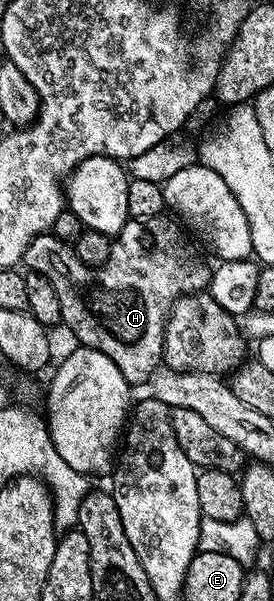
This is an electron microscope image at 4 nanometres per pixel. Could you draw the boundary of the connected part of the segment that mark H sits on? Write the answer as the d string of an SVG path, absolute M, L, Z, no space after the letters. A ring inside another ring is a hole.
M168 215L151 217L150 219L130 219L124 224L123 231L112 241L112 250L106 259L106 263L99 267L90 267L86 263L82 263L82 259L78 259L75 248L73 248L69 242L58 240L56 234L49 231L47 233L39 233L38 236L28 244L24 252L24 261L28 263L32 261L31 268L35 270L35 272L43 273L44 276L48 277L54 287L54 291L58 291L58 303L62 303L62 315L60 316L60 320L65 326L68 324L69 331L80 340L77 342L79 342L81 346L102 351L102 355L109 357L114 363L114 367L118 367L118 371L122 371L122 375L127 379L129 386L143 386L148 378L151 377L157 369L161 368L164 355L164 329L168 325L168 317L172 314L172 304L178 300L179 297L185 297L191 293L205 292L208 288L208 282L212 280L212 269L210 265L204 262L203 255L188 242L187 236L189 237L189 234Z

